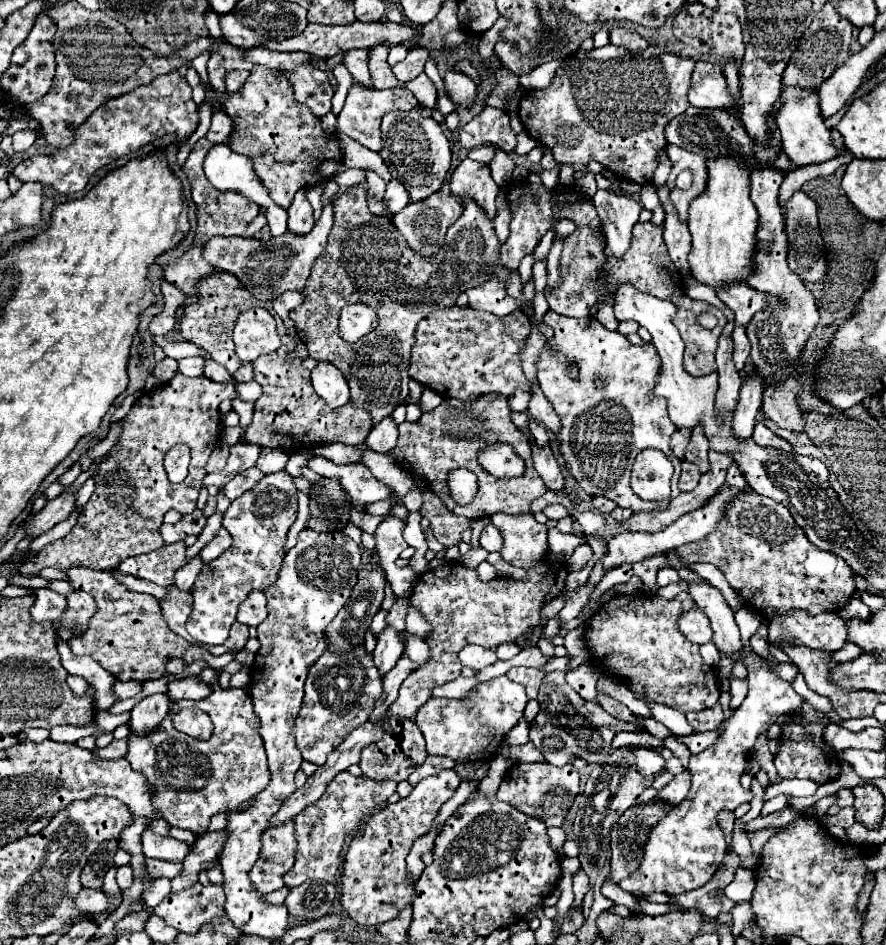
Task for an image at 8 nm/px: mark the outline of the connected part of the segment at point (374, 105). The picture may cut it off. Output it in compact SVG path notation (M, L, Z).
M354 82L350 92L348 92L346 104L344 104L344 108L338 116L338 132L344 132L350 138L358 140L362 146L378 152L382 148L382 144L380 144L380 118L386 112L408 110L408 108L414 108L414 106L416 106L416 98L406 88L396 88L396 96L382 96L382 92L378 92L374 88L366 88L360 82Z

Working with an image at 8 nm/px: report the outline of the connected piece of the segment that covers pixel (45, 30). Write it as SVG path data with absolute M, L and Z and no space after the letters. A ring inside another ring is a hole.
M44 14L36 16L34 28L30 30L28 38L24 40L24 44L20 44L16 48L16 52L12 54L12 62L8 66L8 70L2 76L2 92L12 98L18 100L20 104L30 104L38 98L42 98L52 84L54 78L54 70L56 70L56 56L54 56L54 34L56 34L56 26L52 24L52 20Z

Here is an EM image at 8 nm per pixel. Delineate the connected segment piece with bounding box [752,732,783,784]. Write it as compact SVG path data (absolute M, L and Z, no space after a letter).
M766 732L760 736L760 740L754 744L754 752L752 752L752 758L760 764L760 768L766 770L767 775L771 783L776 784L783 780L783 778L778 774L774 764L773 755L768 752L768 738L766 738Z

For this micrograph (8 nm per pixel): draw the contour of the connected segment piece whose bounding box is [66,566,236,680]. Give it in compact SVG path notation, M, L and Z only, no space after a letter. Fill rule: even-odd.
M72 566L66 570L70 586L82 588L84 592L90 592L96 600L96 616L92 616L88 632L84 636L78 636L76 640L70 640L70 648L74 654L86 654L92 656L104 670L114 674L118 680L150 680L160 678L166 668L164 660L170 656L180 656L184 660L206 660L212 668L220 670L230 663L236 652L227 652L220 656L214 656L196 644L186 642L184 638L176 636L172 630L168 630L168 624L164 622L158 600L148 594L138 594L126 590L114 576L106 570L92 570L92 568L80 568Z

